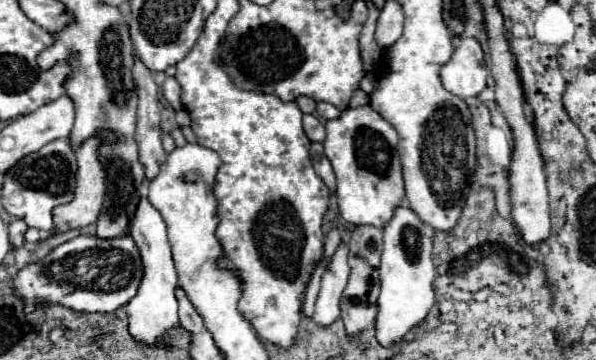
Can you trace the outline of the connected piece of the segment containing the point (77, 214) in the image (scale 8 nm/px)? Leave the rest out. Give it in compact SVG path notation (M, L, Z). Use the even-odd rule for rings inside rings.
M104 132L98 138L90 138L86 140L82 146L76 148L76 162L78 162L78 172L76 172L76 190L74 190L74 200L64 204L64 206L56 206L56 210L52 210L52 218L54 218L54 234L64 234L68 230L76 230L76 228L84 228L92 222L96 222L100 210L102 210L102 200L104 200L104 192L106 192L106 184L104 184L104 168L98 160L98 146L102 140L116 140L114 132Z

